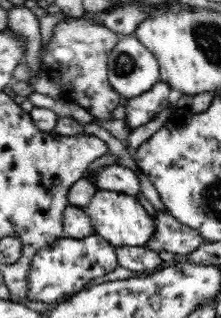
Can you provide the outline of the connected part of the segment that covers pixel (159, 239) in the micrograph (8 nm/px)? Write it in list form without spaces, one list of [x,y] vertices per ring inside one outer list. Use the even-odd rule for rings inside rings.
[[[157,211],[155,233],[144,245],[145,249],[161,252],[170,251],[177,256],[185,256],[201,247],[204,239],[193,228],[187,228],[169,216],[166,211]]]

